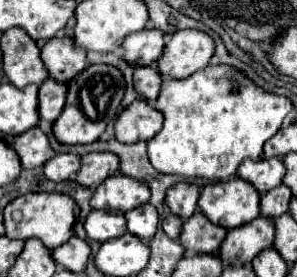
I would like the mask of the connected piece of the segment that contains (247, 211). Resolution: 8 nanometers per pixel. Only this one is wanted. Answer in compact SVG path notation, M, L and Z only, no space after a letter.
M240 177L214 181L202 189L198 207L212 223L232 229L260 217L260 193Z

